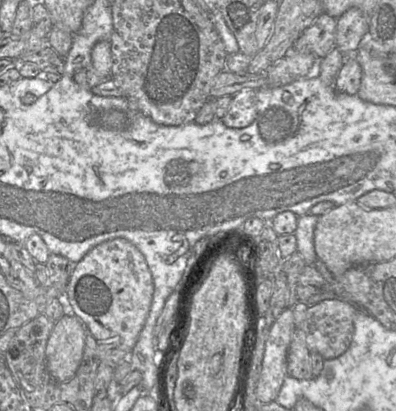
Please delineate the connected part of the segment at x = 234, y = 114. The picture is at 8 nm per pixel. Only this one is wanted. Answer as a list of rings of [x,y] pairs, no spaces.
[[[247,89],[233,95],[228,111],[220,121],[229,128],[249,126],[257,114],[256,94],[256,90]]]

